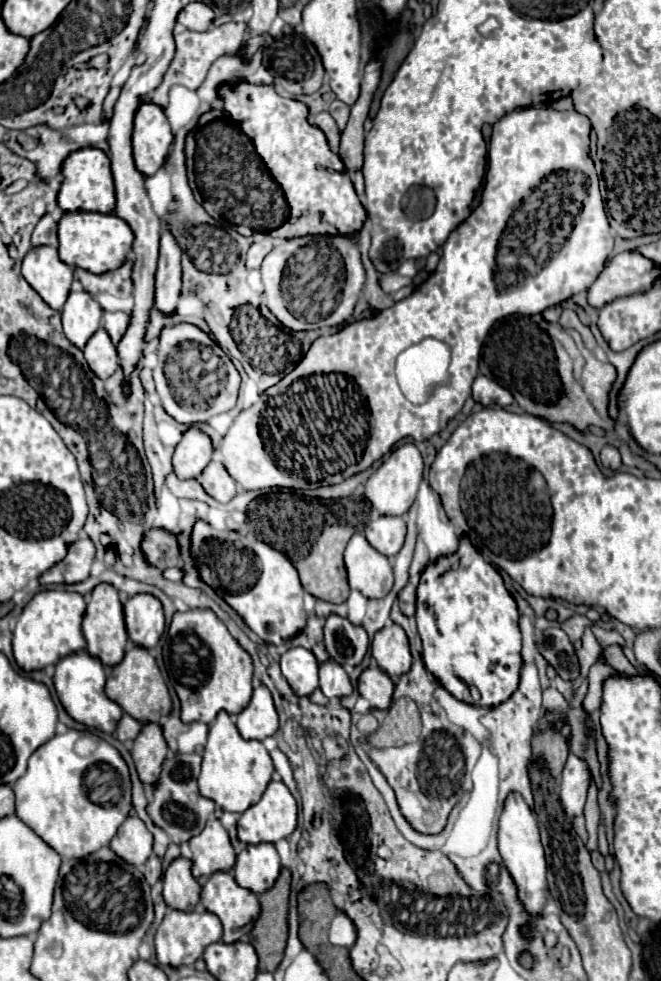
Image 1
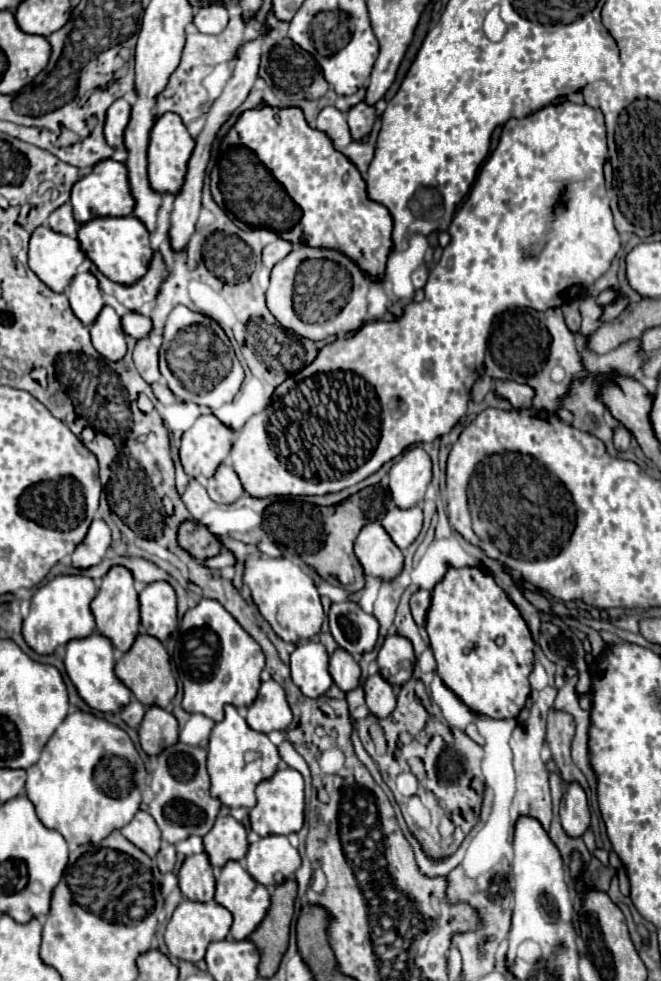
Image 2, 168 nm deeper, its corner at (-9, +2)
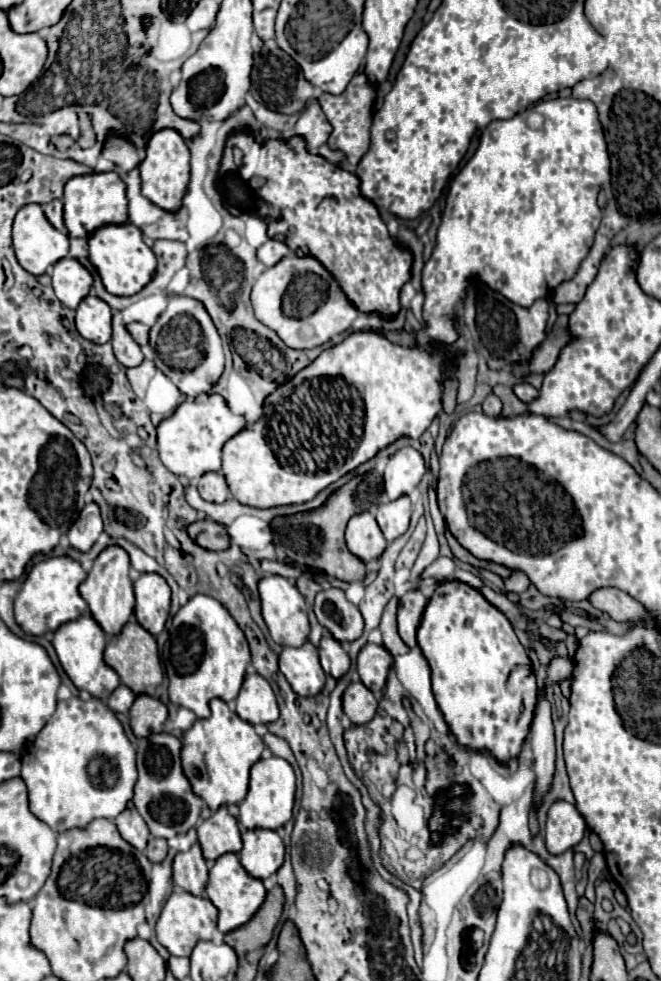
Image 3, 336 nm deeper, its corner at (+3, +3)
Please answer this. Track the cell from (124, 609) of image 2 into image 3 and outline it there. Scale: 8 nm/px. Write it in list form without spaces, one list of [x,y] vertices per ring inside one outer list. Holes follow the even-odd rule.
[[[107,546],[93,562],[93,568],[87,576],[87,580],[79,586],[81,596],[85,598],[93,618],[99,622],[99,626],[109,634],[115,636],[125,626],[129,616],[133,614],[135,596],[133,596],[133,582],[129,578],[131,560],[129,554],[121,546]]]

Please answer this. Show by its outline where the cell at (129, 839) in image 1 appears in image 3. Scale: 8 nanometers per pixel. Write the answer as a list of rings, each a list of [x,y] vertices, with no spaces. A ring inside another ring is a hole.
[[[123,810],[117,818],[115,818],[115,826],[119,830],[119,834],[137,850],[145,850],[147,840],[149,840],[149,828],[145,824],[145,820],[139,816],[137,810]]]

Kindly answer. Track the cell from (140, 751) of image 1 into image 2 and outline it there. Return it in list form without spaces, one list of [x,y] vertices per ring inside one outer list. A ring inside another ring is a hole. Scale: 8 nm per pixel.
[[[149,707],[139,727],[141,749],[149,757],[157,757],[163,749],[177,743],[177,733],[177,719],[169,711],[161,707]]]

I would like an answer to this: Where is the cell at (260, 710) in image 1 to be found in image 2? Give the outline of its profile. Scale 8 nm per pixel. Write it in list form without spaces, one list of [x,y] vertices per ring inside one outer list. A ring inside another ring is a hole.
[[[269,679],[267,683],[261,683],[259,695],[253,701],[253,705],[247,711],[247,725],[261,733],[271,731],[287,731],[291,725],[291,709],[285,699],[285,691],[279,683]]]

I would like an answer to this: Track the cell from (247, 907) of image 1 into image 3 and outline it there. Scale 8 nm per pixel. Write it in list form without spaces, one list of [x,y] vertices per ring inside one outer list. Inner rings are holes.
[[[223,854],[217,858],[215,866],[209,870],[209,884],[207,884],[207,898],[219,908],[219,922],[217,928],[227,934],[245,922],[251,920],[251,916],[259,910],[259,906],[265,900],[265,886],[259,878],[253,878],[247,874],[247,870],[241,866],[237,854]]]

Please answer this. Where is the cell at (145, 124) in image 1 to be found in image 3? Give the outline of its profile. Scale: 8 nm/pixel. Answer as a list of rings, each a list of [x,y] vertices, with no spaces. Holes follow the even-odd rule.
[[[175,130],[155,132],[147,144],[147,156],[141,162],[139,172],[143,182],[143,196],[167,212],[177,212],[189,186],[189,148],[185,140],[175,134]]]

